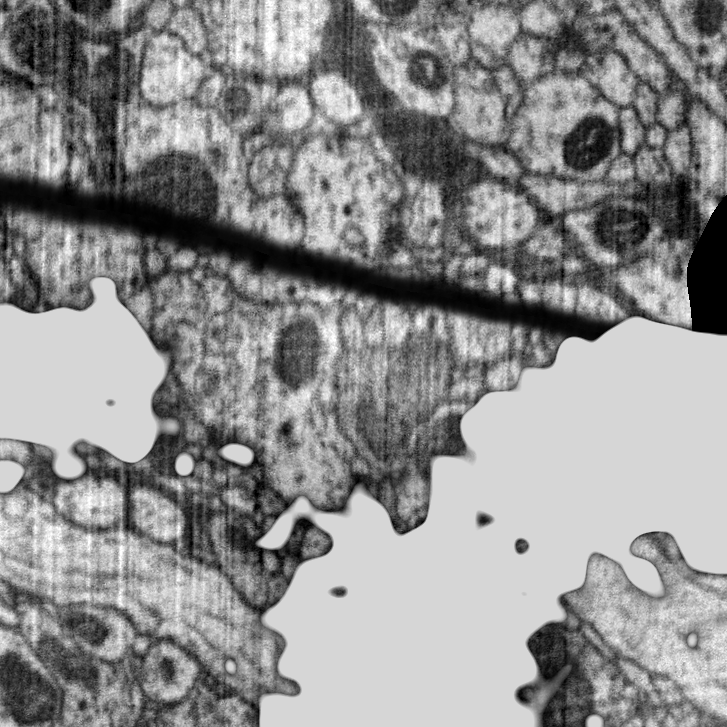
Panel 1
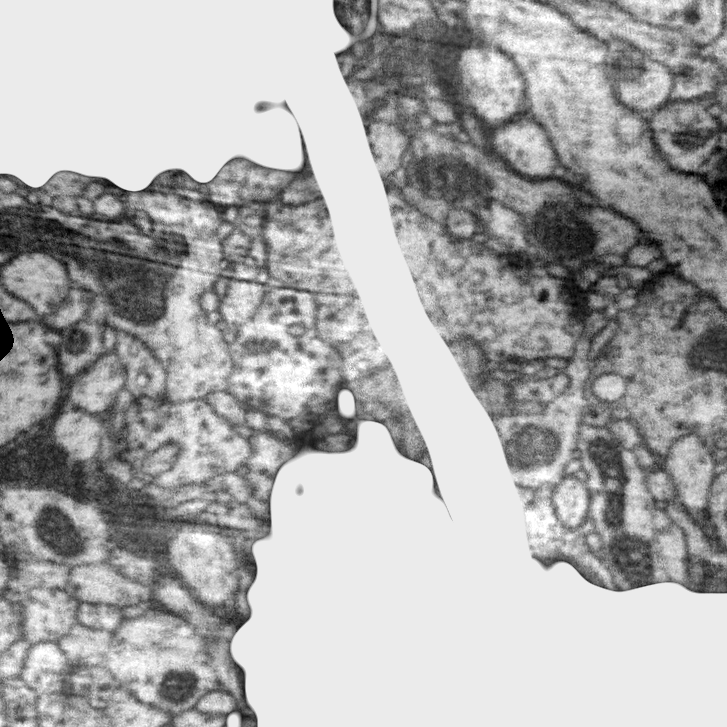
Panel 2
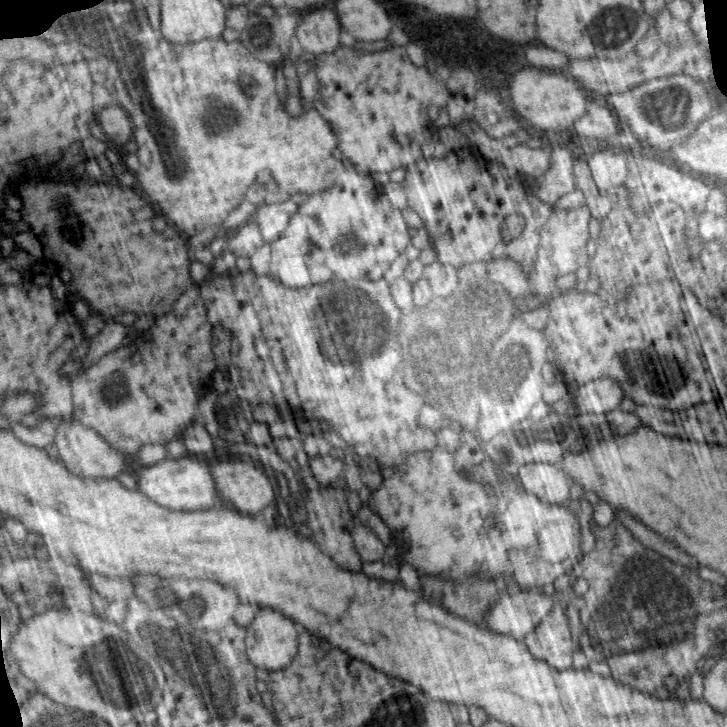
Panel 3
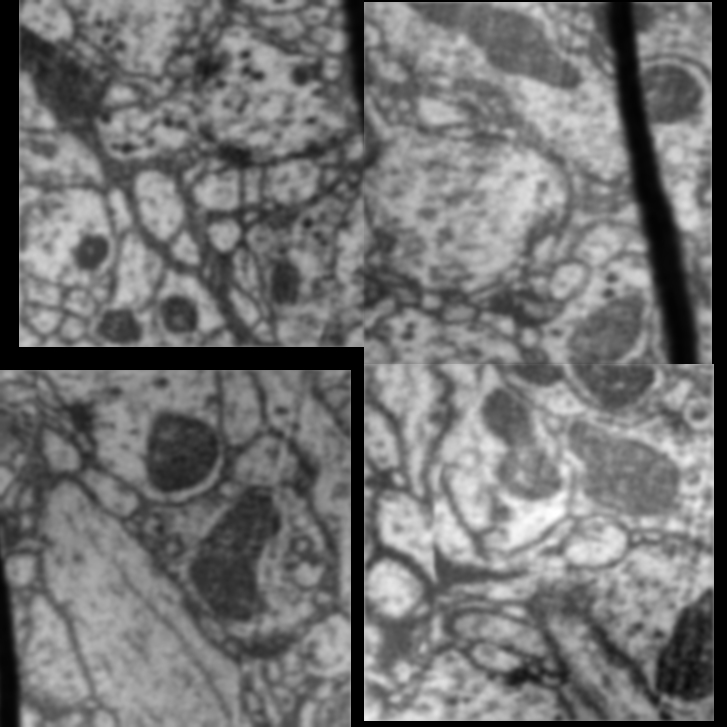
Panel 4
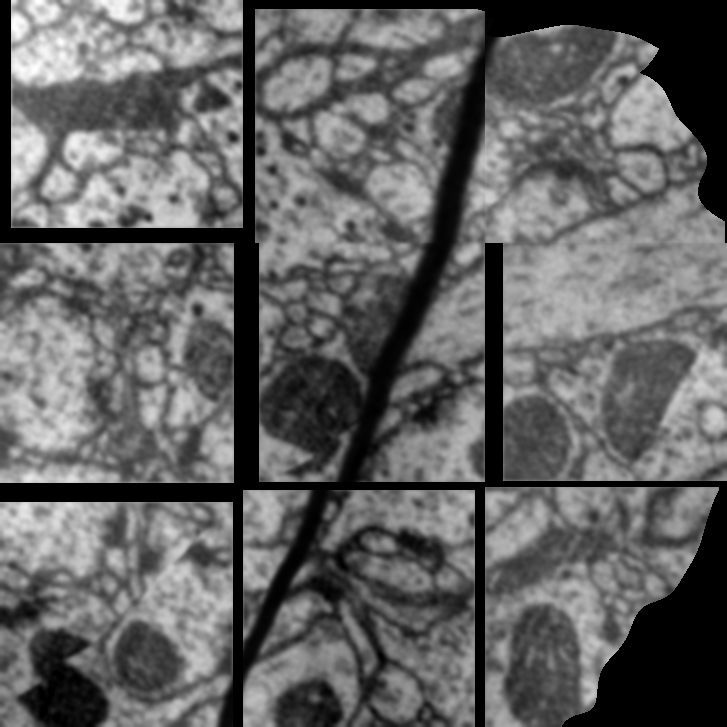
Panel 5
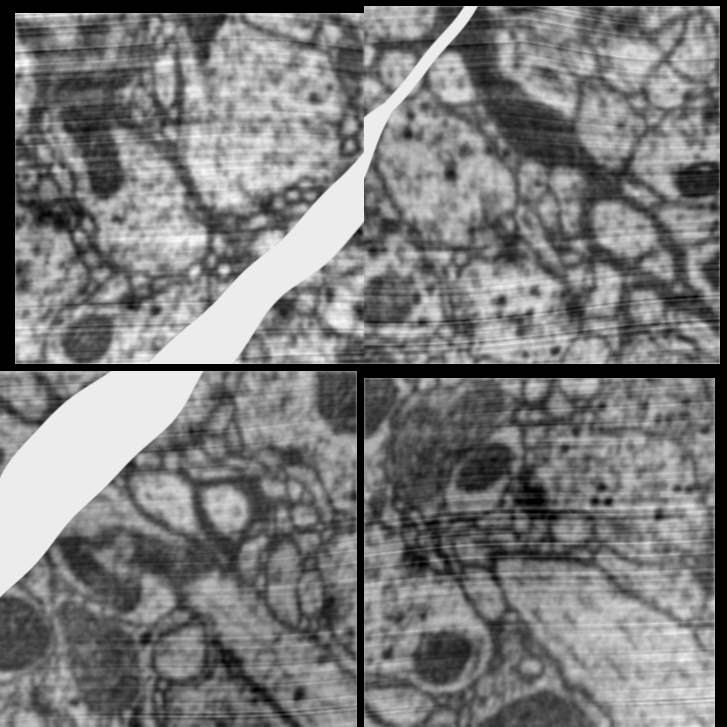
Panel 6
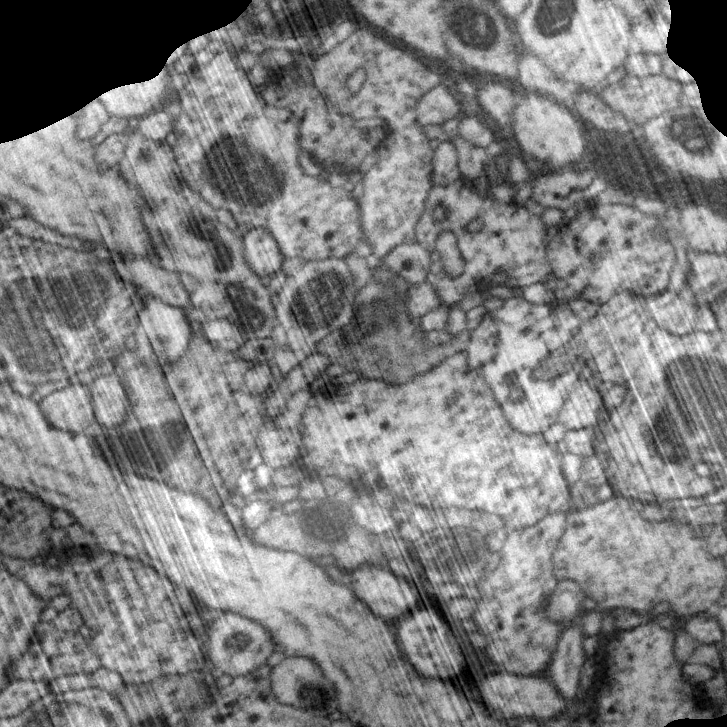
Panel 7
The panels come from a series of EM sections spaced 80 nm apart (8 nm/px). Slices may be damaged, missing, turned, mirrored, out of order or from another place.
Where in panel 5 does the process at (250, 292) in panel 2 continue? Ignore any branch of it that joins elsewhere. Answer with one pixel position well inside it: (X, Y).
(150, 362)

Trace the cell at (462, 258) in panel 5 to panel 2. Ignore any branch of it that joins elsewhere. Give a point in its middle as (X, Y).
(571, 498)

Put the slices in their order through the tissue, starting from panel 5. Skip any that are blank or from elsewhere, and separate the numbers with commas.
5, 4, 6, 3, 1, 7, 2

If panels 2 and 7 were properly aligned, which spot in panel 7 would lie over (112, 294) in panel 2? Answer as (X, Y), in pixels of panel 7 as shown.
(721, 373)

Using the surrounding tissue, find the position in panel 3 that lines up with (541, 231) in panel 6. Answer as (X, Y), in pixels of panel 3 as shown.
(478, 125)

